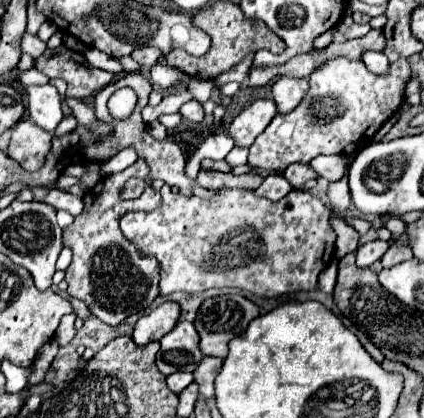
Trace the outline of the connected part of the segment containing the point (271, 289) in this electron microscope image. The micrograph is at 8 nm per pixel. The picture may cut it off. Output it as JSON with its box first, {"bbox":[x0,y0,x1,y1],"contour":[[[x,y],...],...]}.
{"bbox":[121,185,335,297],"contour":[[[169,185],[161,187],[163,203],[159,209],[143,213],[131,211],[121,219],[123,235],[147,255],[155,255],[161,263],[159,293],[171,295],[175,291],[199,293],[207,289],[237,287],[257,297],[279,297],[295,291],[313,291],[319,273],[329,265],[335,251],[335,233],[329,225],[331,209],[315,199],[309,191],[291,191],[285,199],[273,203],[259,199],[253,191],[223,189],[217,199],[181,197]]]}

